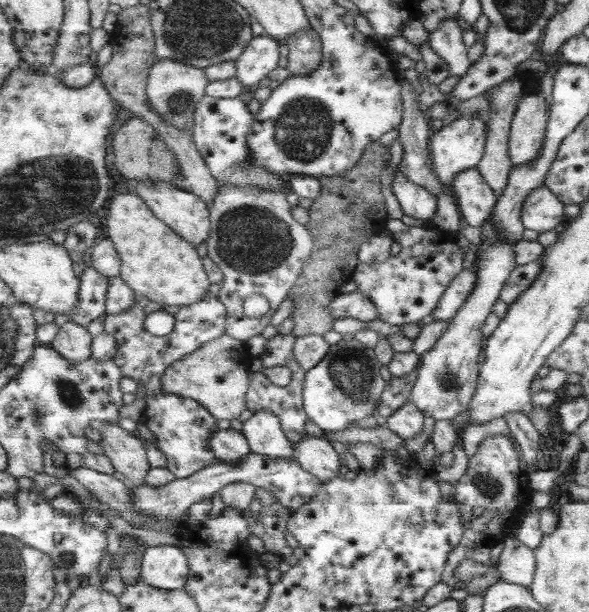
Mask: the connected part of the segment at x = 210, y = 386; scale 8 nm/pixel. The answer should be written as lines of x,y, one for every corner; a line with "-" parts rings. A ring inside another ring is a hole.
229,333
205,344
196,353
181,358
165,372
164,390
177,395
199,399
220,420
241,418
248,409
251,386
252,355
246,341
233,338

